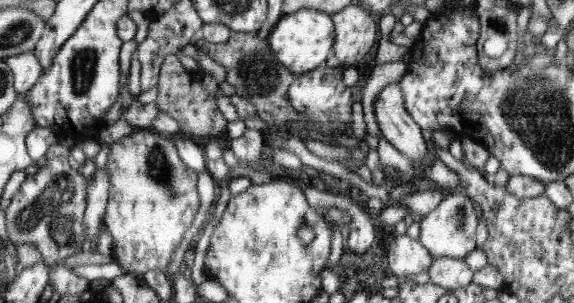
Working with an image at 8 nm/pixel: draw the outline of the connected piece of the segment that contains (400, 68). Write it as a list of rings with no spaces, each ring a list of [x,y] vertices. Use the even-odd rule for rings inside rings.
[[[377,58],[376,66],[366,75],[366,80],[361,81],[360,101],[363,105],[364,121],[366,122],[366,133],[381,136],[381,130],[373,113],[373,102],[379,93],[390,83],[399,82],[406,73],[404,61],[380,62]]]

